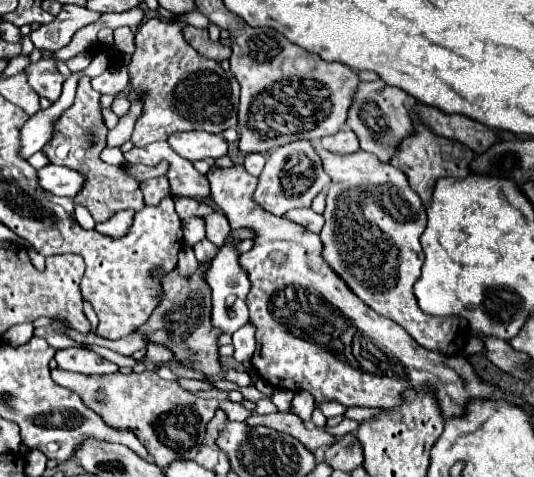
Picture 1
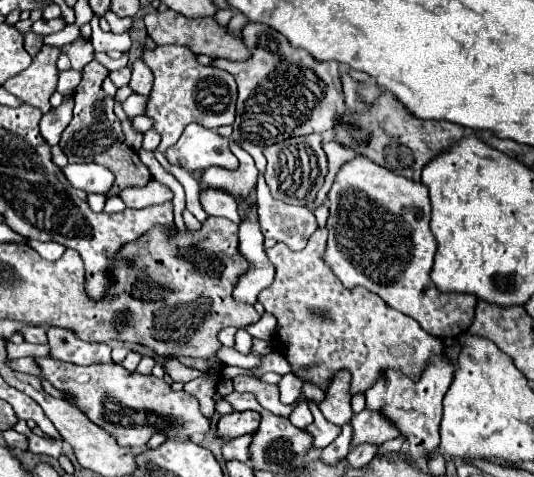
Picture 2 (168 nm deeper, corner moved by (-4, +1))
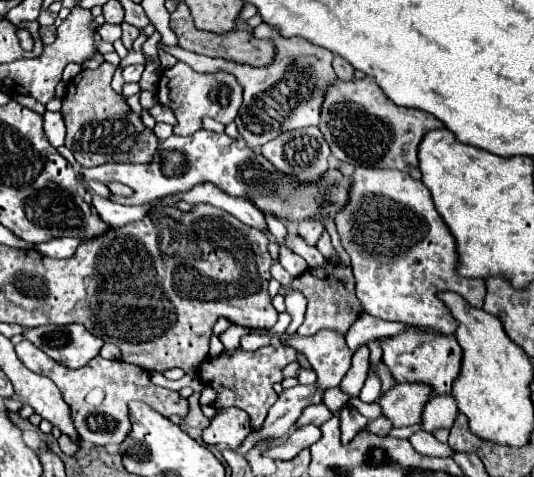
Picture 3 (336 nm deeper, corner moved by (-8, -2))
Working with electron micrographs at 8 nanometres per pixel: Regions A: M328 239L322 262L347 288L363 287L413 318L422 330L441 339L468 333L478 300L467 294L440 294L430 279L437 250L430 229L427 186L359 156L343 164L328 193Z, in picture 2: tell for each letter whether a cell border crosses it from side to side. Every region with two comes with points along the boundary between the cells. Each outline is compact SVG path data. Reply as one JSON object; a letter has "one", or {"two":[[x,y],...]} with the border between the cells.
{"A":"one"}

